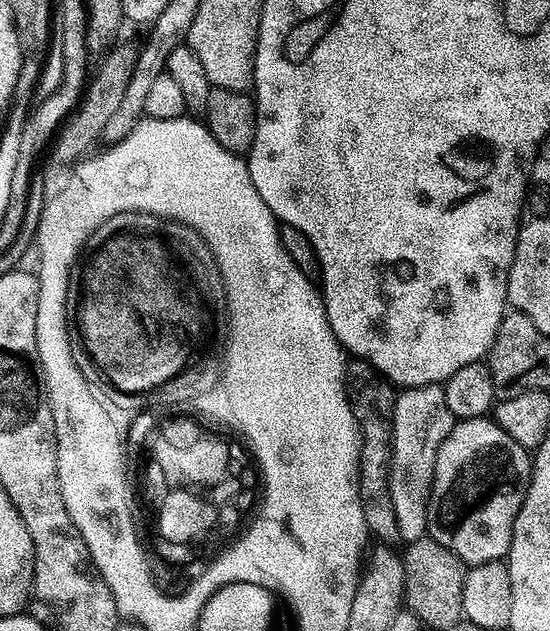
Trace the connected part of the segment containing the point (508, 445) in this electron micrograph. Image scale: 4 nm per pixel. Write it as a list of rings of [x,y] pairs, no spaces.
[[[479,416],[473,420],[462,420],[457,422],[450,430],[450,434],[446,434],[446,438],[442,442],[442,446],[436,455],[434,462],[434,474],[432,475],[432,488],[428,492],[428,531],[427,535],[431,536],[442,546],[446,546],[453,554],[463,560],[465,565],[485,564],[491,560],[504,560],[510,550],[510,542],[512,541],[512,531],[514,530],[514,522],[518,518],[518,510],[522,506],[522,502],[528,493],[528,487],[532,481],[532,461],[529,449],[518,446],[518,442],[514,442],[514,438],[510,438],[510,434],[506,434],[506,430],[502,430],[502,426],[496,424],[495,419]]]

